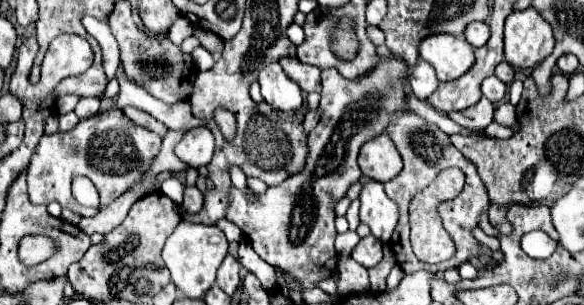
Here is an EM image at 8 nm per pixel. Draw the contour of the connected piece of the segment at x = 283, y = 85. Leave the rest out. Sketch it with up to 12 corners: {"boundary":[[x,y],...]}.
{"boundary":[[279,63],[259,71],[263,99],[275,109],[303,105],[301,89]]}

